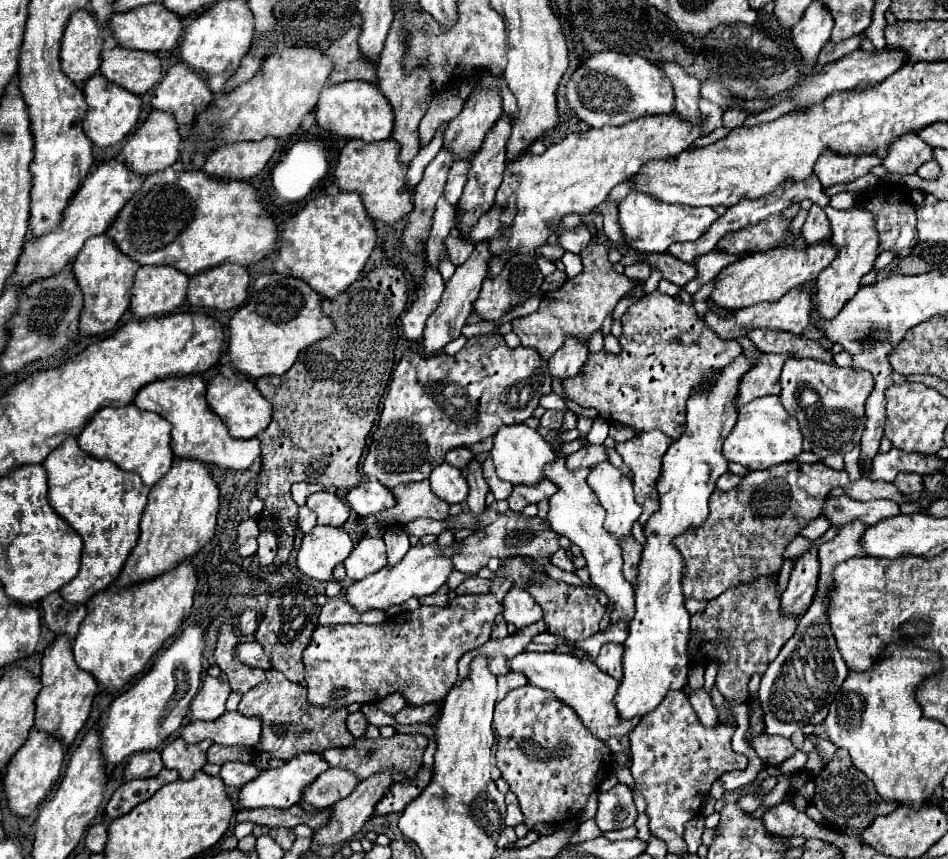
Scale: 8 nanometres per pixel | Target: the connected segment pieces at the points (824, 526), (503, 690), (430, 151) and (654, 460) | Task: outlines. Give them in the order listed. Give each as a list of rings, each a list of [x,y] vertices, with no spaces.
[[[820,514],[817,519],[811,521],[801,530],[800,535],[814,541],[820,538],[830,528],[830,526],[830,523],[824,515]]]
[[[511,671],[511,673],[503,675],[503,677],[497,677],[497,687],[499,687],[497,701],[501,701],[509,691],[513,691],[517,687],[523,687],[523,685],[527,685],[527,677],[523,673],[519,673],[519,671]]]
[[[445,125],[437,129],[437,133],[435,133],[433,141],[431,141],[427,147],[419,149],[417,157],[409,163],[409,169],[407,169],[407,175],[405,175],[405,183],[407,183],[407,187],[409,187],[409,189],[415,189],[415,187],[419,185],[419,181],[421,181],[421,177],[423,177],[425,167],[427,167],[427,165],[429,165],[429,161],[431,161],[431,159],[439,153],[439,149],[441,149],[443,129],[445,129]]]
[[[645,431],[639,433],[637,437],[633,437],[631,441],[625,443],[617,443],[617,453],[623,457],[623,461],[629,465],[629,469],[633,471],[633,489],[635,489],[635,501],[639,501],[643,513],[639,517],[639,525],[645,527],[645,523],[649,521],[649,517],[659,509],[659,493],[657,493],[657,479],[661,473],[661,459],[665,455],[665,451],[669,449],[669,445],[673,443],[671,437],[667,437],[661,431]]]

